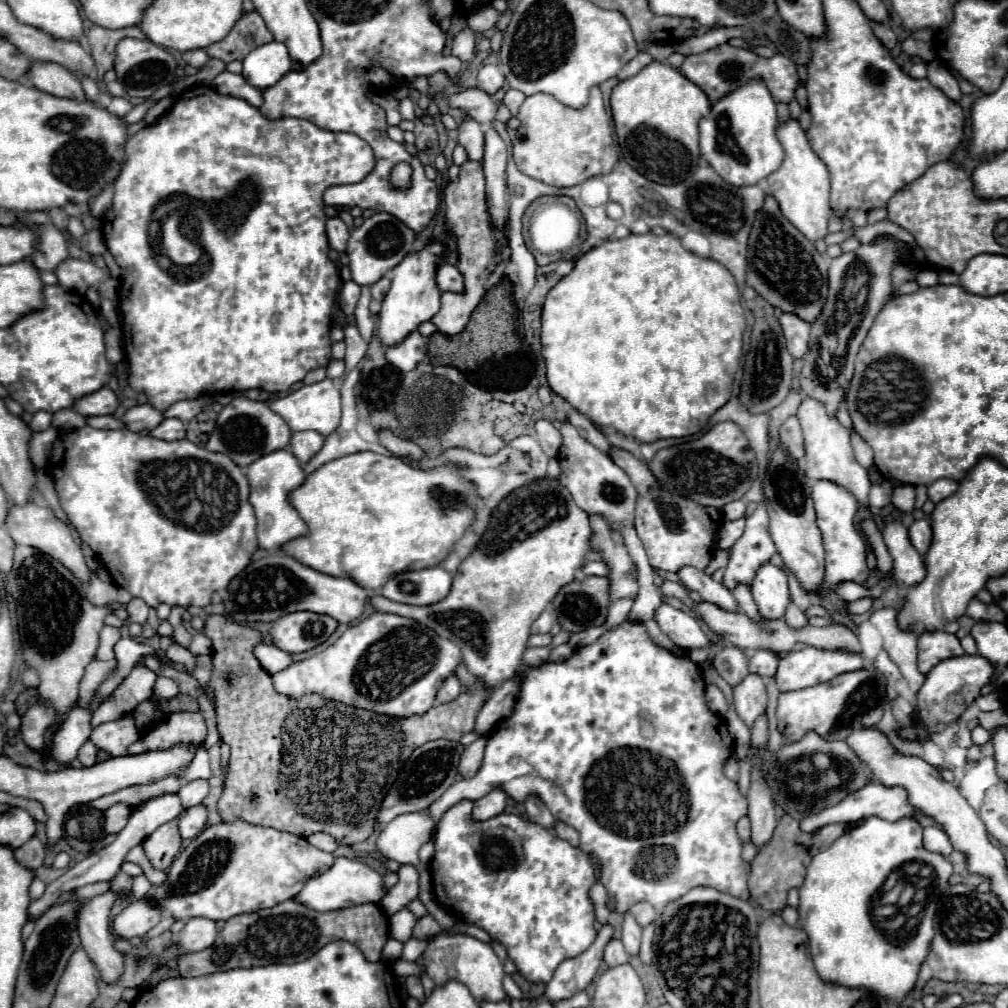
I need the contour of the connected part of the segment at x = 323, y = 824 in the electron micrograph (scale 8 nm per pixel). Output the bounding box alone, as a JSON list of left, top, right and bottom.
[205,614,491,846]

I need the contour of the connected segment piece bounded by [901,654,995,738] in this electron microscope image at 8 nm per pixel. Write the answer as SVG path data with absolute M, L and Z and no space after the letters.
M959 656L959 658L947 658L945 662L939 662L925 678L925 684L921 686L917 694L917 724L907 726L901 730L901 736L905 738L929 738L931 734L941 732L947 724L955 722L965 708L979 696L981 688L993 680L995 666L983 658L983 656Z

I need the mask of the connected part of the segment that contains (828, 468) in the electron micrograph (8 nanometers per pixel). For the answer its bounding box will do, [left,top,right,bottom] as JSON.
[797,398,871,506]

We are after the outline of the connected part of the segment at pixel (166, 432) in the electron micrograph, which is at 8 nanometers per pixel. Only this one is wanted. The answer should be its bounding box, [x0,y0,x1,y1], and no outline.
[149,418,185,440]

